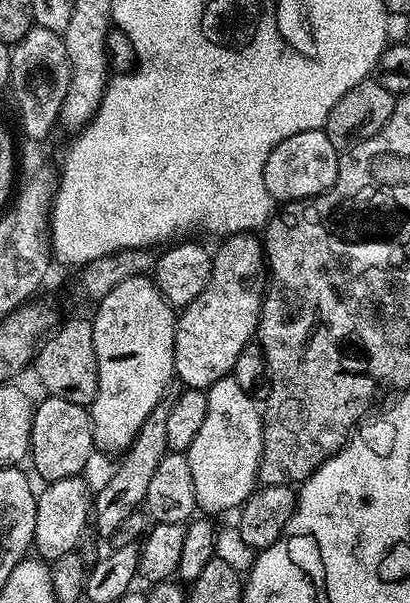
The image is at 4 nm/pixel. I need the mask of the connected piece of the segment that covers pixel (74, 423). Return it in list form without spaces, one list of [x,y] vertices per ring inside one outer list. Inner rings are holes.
[[[49,396],[43,397],[43,402],[40,401],[34,407],[34,419],[32,420],[32,432],[30,433],[30,452],[28,455],[29,465],[34,465],[34,470],[43,479],[43,483],[49,484],[55,482],[56,480],[64,480],[65,478],[77,478],[83,473],[82,469],[90,462],[90,454],[95,453],[94,448],[94,425],[90,422],[90,411],[85,406],[80,404],[72,404],[72,400],[60,400],[59,398],[52,398]]]

